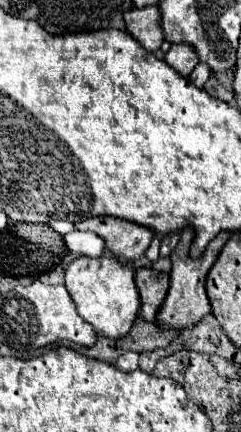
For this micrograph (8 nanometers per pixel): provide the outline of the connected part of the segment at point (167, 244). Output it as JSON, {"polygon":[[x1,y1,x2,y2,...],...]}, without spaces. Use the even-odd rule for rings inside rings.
{"polygon":[[174,232,174,234,166,234,162,238,162,246,160,246,160,254,162,256,170,256,170,252,176,248,176,244,180,242,180,234]]}

